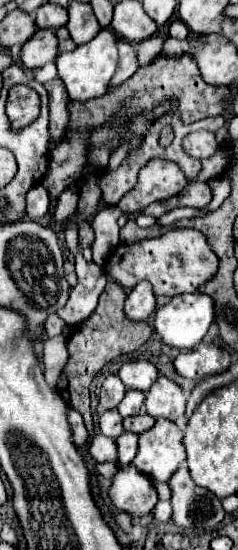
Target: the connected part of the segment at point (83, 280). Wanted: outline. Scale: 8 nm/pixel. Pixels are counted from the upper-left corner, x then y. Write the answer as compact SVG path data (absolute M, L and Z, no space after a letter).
M77 245L79 253L75 257L75 273L77 273L77 285L69 293L69 301L65 307L57 311L57 315L67 325L77 325L85 315L91 315L97 307L97 299L101 291L105 289L105 273L99 273L99 267L95 263L89 263L83 259L83 245Z

